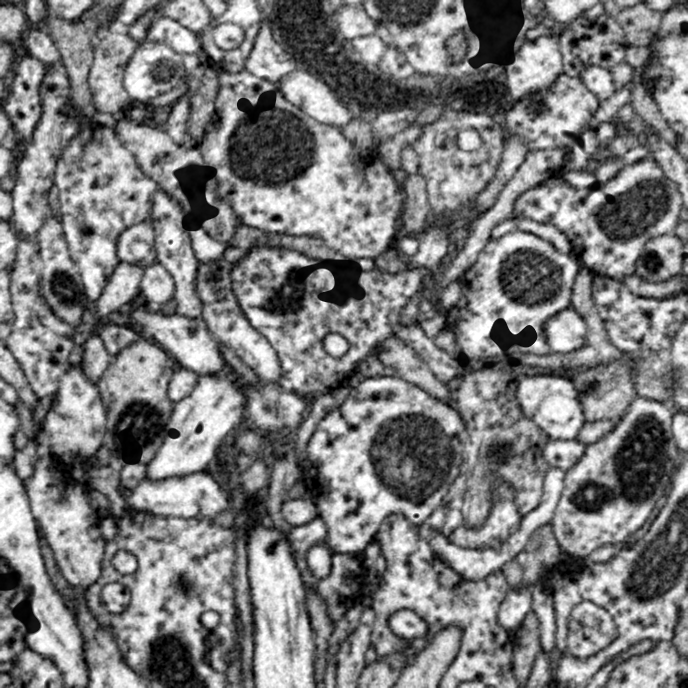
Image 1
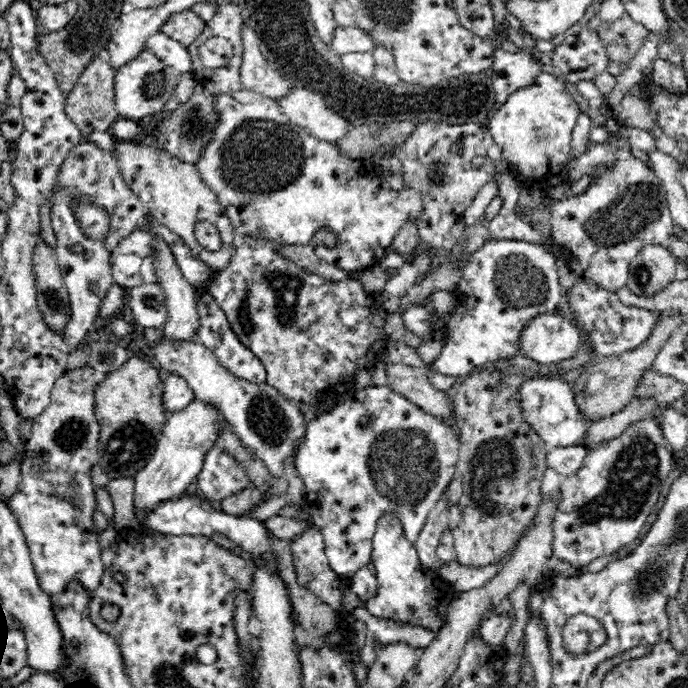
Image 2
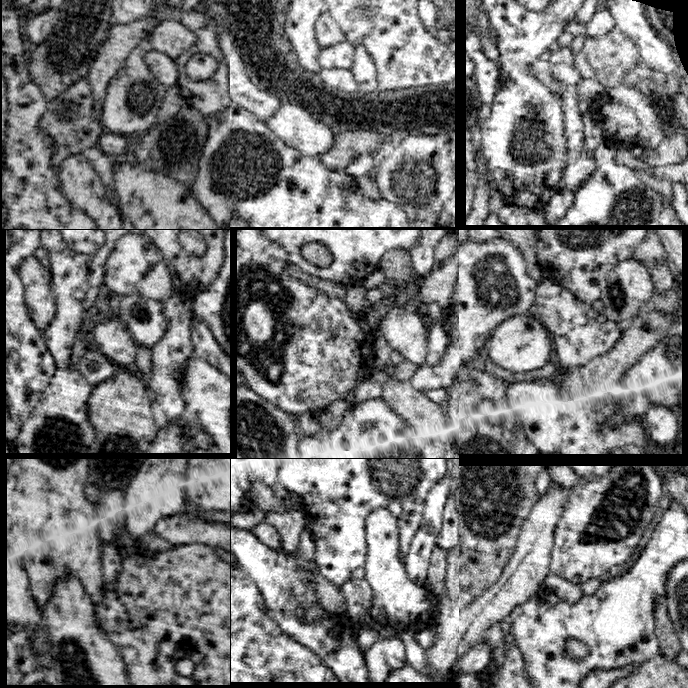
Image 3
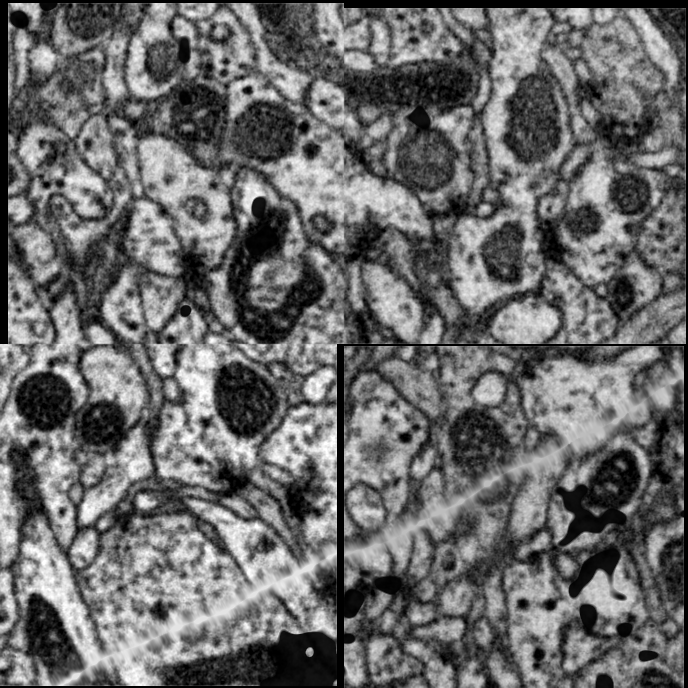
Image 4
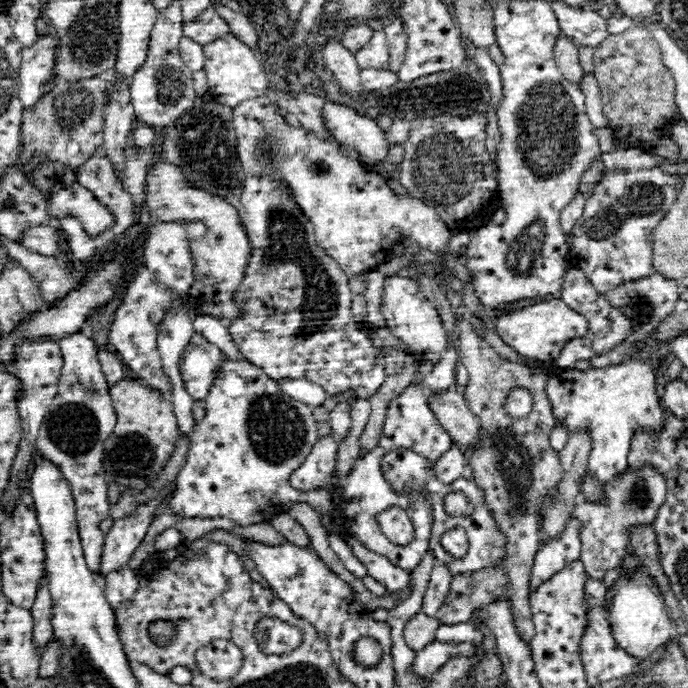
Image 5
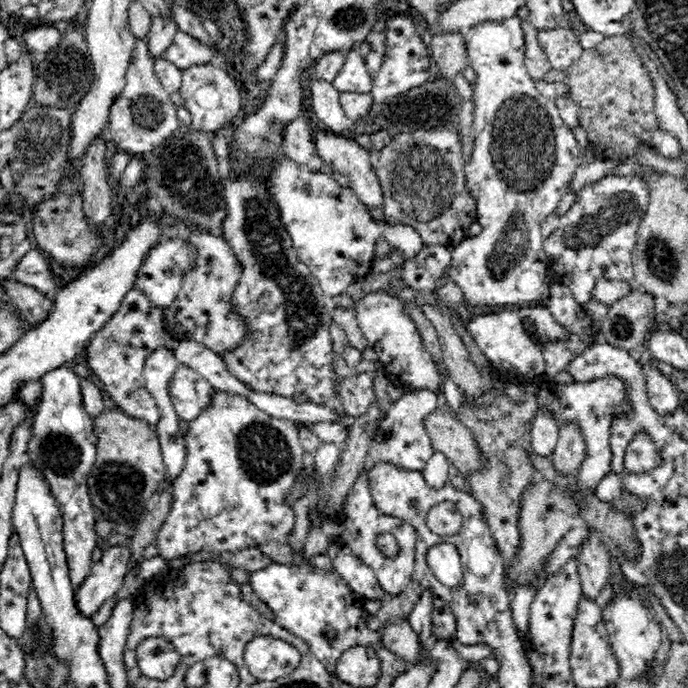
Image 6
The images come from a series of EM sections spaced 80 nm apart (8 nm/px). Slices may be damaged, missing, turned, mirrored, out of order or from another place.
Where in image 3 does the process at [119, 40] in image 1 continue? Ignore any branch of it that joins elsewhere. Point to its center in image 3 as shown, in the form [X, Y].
[69, 121]

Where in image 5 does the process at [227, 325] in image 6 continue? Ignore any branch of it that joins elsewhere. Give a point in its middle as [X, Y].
[219, 259]

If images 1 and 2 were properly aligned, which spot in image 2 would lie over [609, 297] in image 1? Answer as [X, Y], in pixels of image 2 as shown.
[598, 305]

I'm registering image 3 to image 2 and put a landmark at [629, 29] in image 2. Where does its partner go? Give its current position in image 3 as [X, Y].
[617, 38]

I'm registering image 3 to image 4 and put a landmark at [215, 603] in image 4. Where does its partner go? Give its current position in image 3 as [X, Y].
[238, 631]

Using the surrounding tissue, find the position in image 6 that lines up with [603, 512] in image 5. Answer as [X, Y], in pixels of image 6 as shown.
[590, 521]

